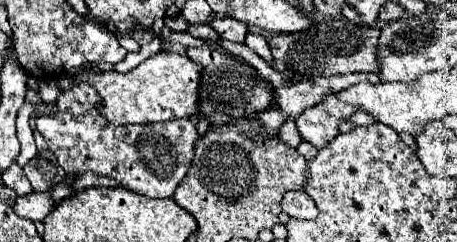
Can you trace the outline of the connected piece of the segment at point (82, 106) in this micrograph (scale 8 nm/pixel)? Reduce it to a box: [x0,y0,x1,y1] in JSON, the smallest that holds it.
[37,83,197,199]

